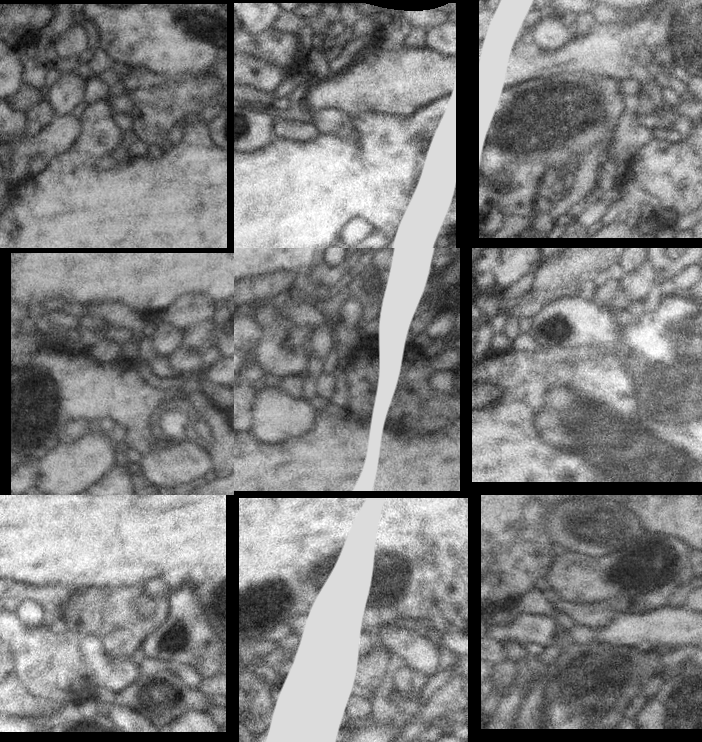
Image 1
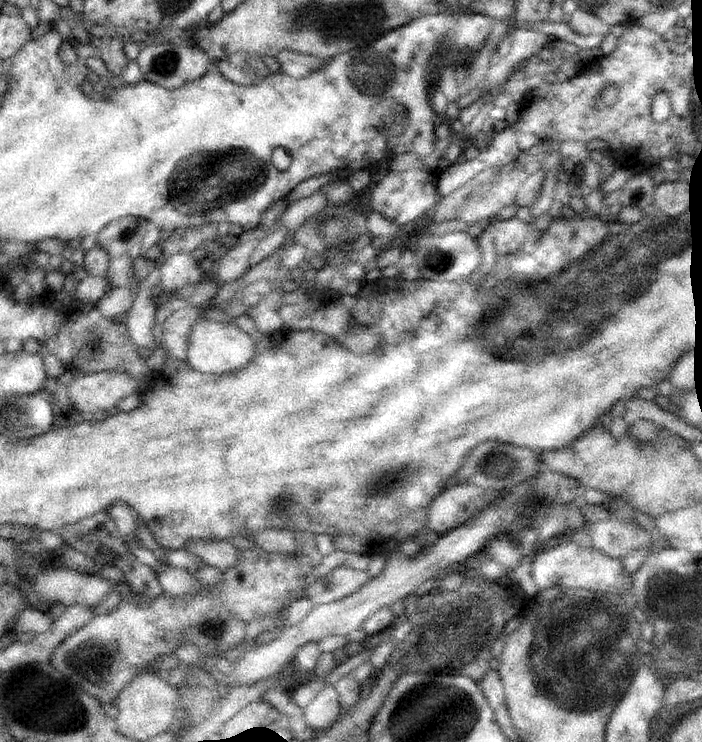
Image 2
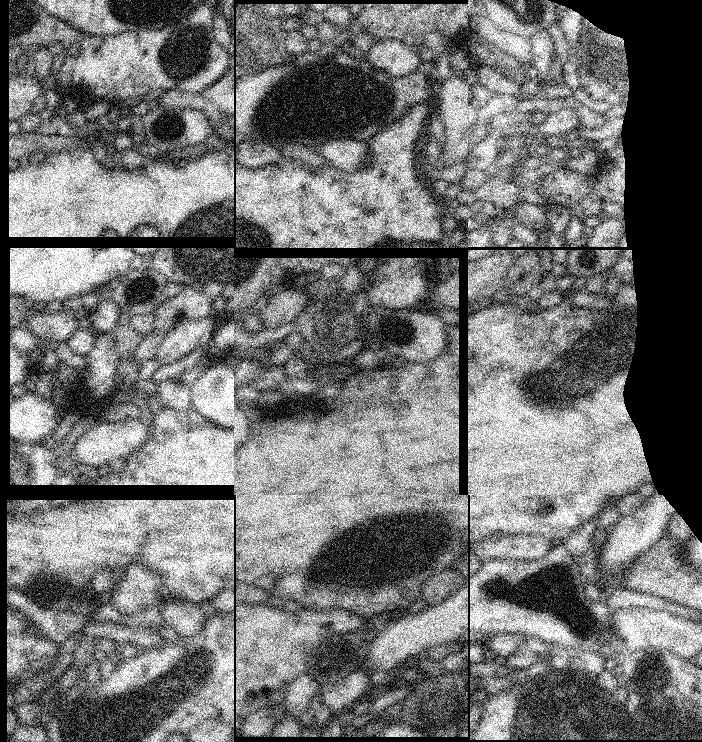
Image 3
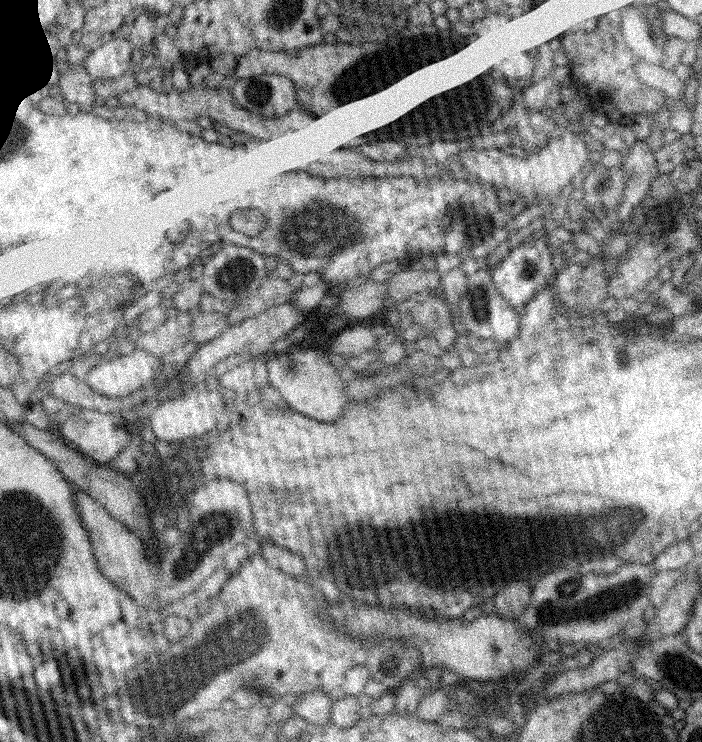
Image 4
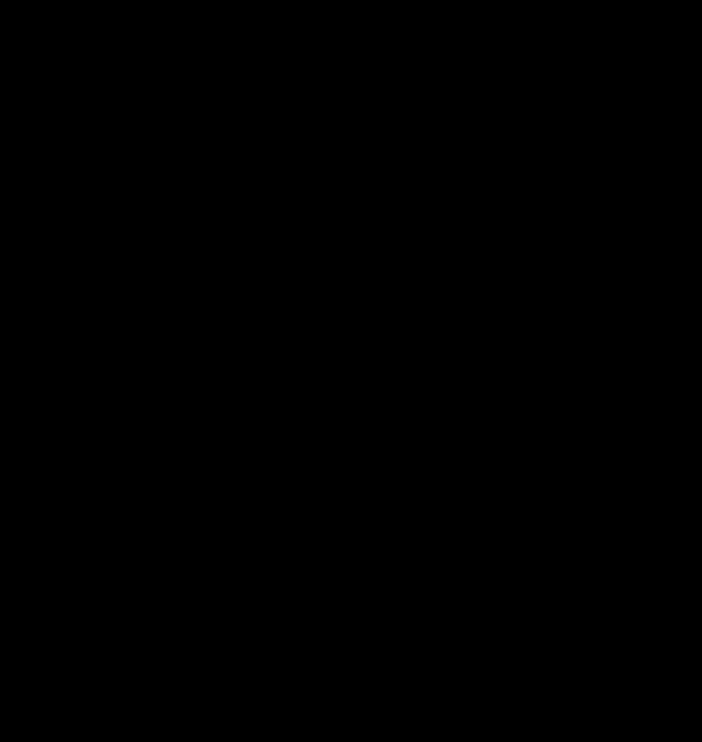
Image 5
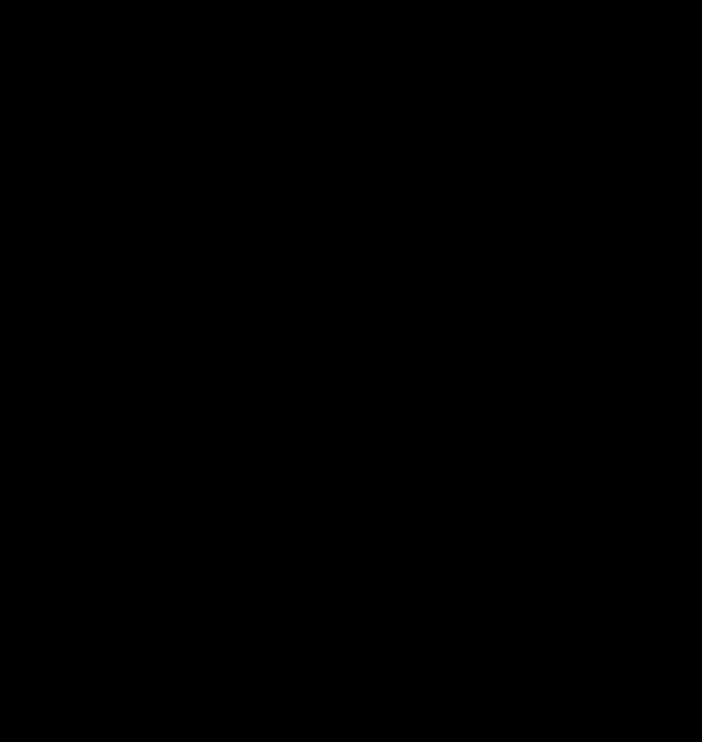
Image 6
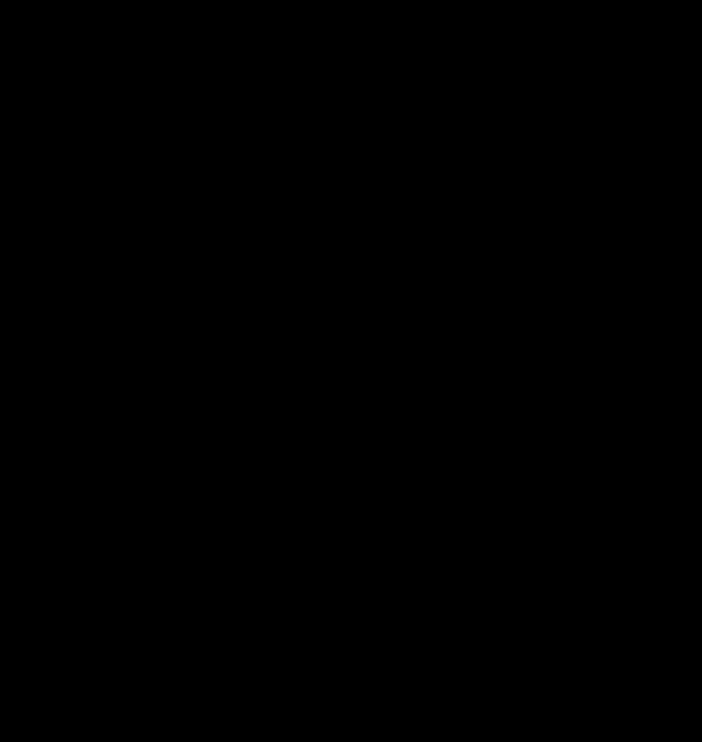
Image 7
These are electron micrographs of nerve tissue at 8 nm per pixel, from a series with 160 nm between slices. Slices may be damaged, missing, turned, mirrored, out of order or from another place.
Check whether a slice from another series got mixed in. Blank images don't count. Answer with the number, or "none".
none

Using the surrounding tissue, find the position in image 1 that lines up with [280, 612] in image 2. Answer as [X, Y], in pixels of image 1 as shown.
[388, 694]

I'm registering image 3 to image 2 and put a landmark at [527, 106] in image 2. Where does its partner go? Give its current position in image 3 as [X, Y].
[527, 187]

